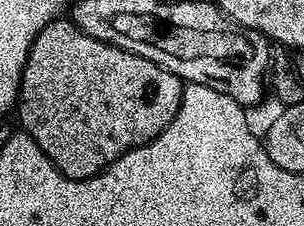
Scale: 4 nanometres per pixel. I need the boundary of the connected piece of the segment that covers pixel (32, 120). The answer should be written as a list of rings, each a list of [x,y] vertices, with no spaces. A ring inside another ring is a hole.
[[[73,19],[48,22],[32,42],[32,50],[22,71],[22,85],[16,105],[17,123],[31,136],[44,154],[68,180],[98,176],[124,153],[144,146],[160,135],[176,118],[182,101],[184,81],[140,54],[132,54],[115,44],[92,38],[77,28]]]

